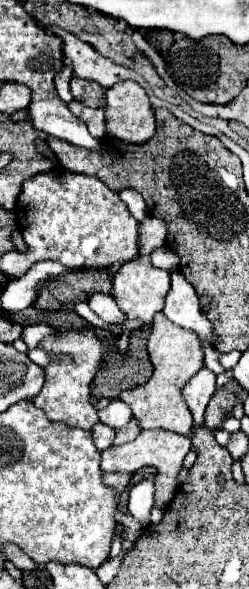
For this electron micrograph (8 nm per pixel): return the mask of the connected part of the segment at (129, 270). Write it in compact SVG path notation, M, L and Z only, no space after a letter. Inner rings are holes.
M141 255L137 261L123 263L121 269L113 275L113 293L111 293L111 297L117 301L119 309L125 313L125 321L119 323L119 325L113 325L113 329L121 329L131 319L139 319L145 325L151 325L153 317L159 311L163 311L165 295L169 293L169 287L171 287L169 271L153 267L147 255Z

